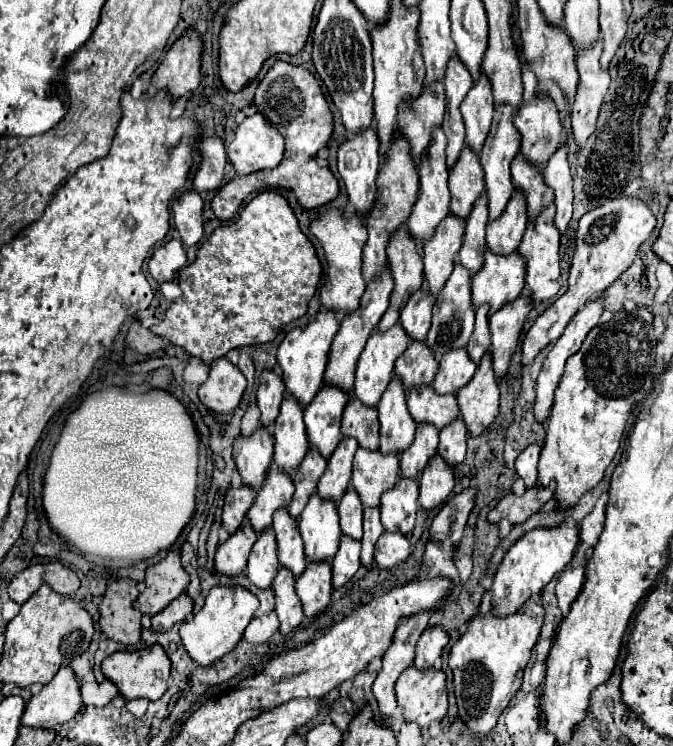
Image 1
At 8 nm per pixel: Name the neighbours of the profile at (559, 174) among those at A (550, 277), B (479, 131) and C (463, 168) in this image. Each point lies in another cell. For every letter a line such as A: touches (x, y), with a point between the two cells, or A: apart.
A: touches (553, 218)
B: apart
C: apart

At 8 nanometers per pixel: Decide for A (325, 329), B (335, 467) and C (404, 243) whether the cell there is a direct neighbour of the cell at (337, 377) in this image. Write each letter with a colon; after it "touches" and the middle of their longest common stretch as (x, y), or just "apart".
A: touches (329, 350)
B: apart
C: touches (388, 299)

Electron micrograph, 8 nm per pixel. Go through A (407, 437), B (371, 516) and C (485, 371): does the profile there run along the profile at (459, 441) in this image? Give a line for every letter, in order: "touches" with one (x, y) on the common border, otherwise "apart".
A: apart
B: apart
C: touches (464, 425)

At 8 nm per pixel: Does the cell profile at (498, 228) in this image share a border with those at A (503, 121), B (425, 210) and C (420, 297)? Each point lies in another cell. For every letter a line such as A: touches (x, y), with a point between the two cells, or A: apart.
A: touches (504, 209)
B: apart
C: apart

